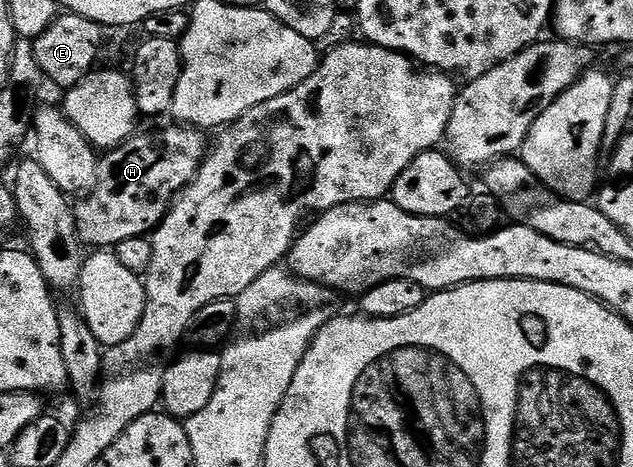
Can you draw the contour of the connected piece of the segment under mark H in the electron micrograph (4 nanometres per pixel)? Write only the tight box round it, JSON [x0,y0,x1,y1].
[73,130,207,250]

